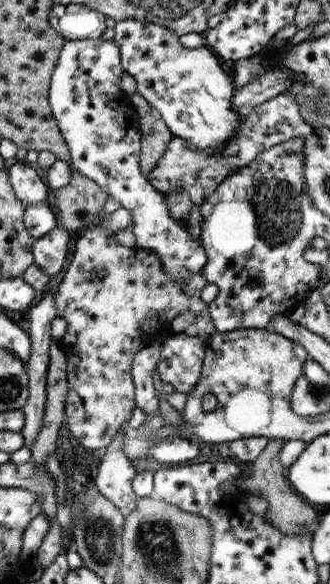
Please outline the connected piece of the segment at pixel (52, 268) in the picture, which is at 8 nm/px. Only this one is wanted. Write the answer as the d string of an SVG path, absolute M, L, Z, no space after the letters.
M59 225L49 234L36 239L31 247L34 264L50 276L61 272L69 254L70 235L71 232Z

